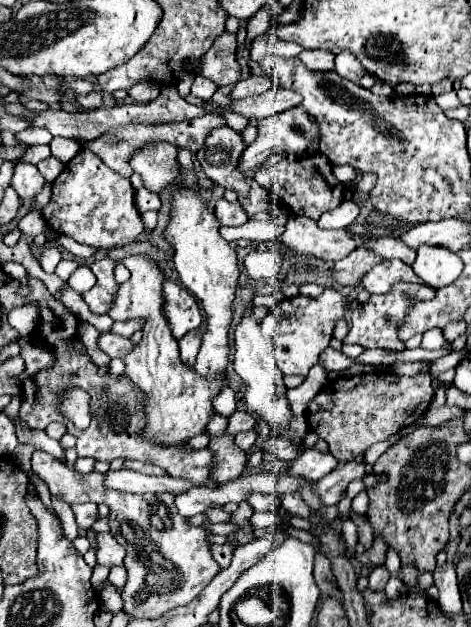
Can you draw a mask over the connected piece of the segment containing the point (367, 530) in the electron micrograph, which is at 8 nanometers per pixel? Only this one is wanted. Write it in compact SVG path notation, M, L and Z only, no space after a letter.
M350 513L350 519L358 525L358 541L364 545L364 547L370 547L372 545L372 527L366 519L366 515L358 515L358 513Z

